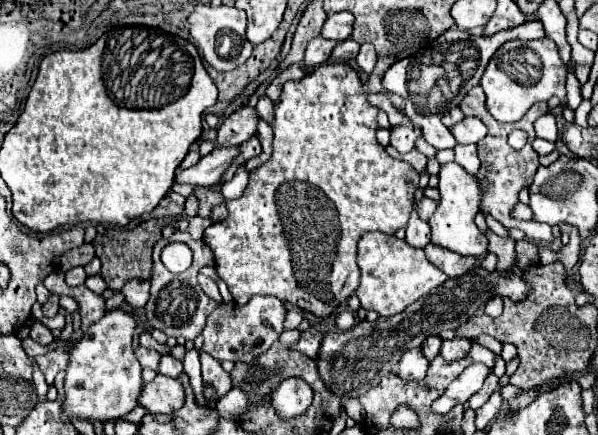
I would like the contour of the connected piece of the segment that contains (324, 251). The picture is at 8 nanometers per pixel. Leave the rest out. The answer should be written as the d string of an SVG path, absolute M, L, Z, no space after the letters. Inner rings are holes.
M333 61L323 63L321 67L317 67L313 73L305 75L303 79L287 81L283 85L281 97L279 97L275 111L273 111L273 123L271 123L271 127L273 127L273 155L261 167L257 167L249 173L249 183L247 183L247 187L239 199L225 201L227 211L229 211L227 219L209 225L205 229L205 235L203 235L203 241L215 253L215 269L217 269L219 277L227 283L227 289L231 291L235 303L245 305L253 295L273 295L281 301L293 303L299 309L313 313L317 317L329 317L335 313L335 309L343 301L347 301L355 293L355 289L359 285L359 273L357 273L357 261L355 261L357 237L361 237L361 233L365 233L365 231L397 231L397 229L403 229L407 225L407 219L409 219L409 213L413 207L413 193L419 187L419 173L409 163L389 157L389 153L377 143L377 139L375 139L375 131L379 129L377 111L379 109L367 101L367 93L363 91L359 71L355 71L349 63L333 63ZM321 211L325 213L323 215L323 219L327 219L325 223L323 221L317 223L317 215Z

